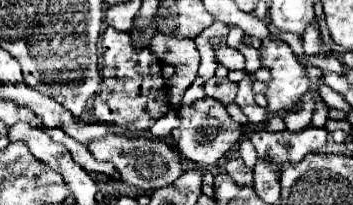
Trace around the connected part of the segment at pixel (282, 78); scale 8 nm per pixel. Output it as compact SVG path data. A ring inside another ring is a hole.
M274 34L262 40L260 64L270 70L270 82L266 90L270 113L287 112L299 108L302 96L308 92L306 68L294 54L280 54L278 46L288 46Z

